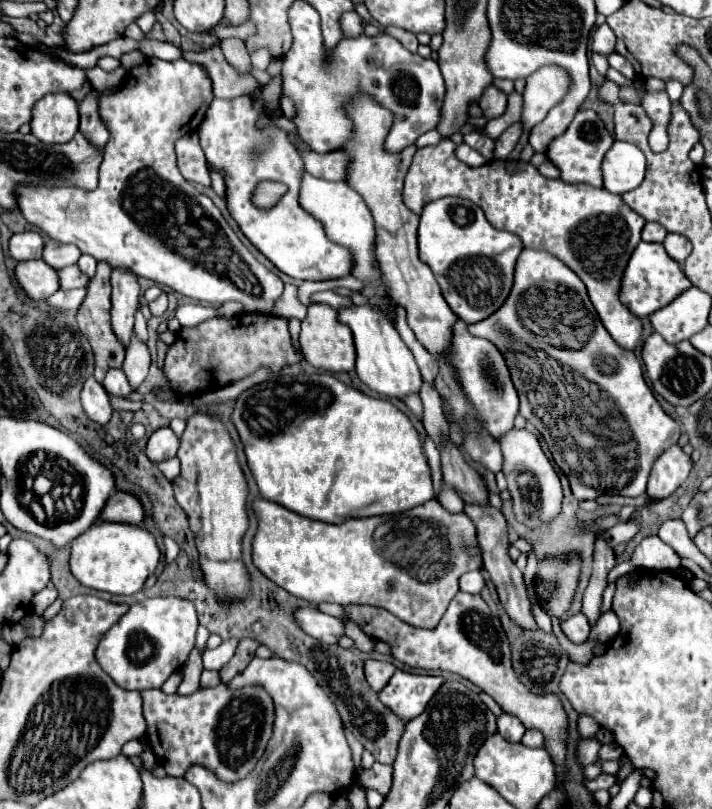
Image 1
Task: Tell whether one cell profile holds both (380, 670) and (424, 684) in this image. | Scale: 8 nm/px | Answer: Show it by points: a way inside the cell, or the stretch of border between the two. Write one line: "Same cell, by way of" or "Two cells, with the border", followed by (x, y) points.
Two cells, with the border (378, 694), (386, 687), (388, 681), (390, 681), (392, 675), (397, 670)

